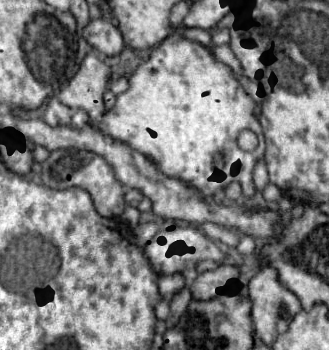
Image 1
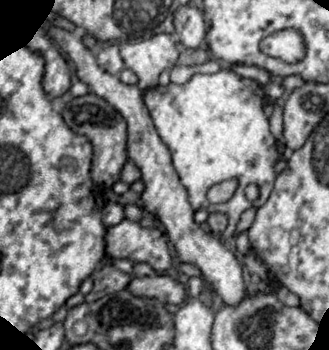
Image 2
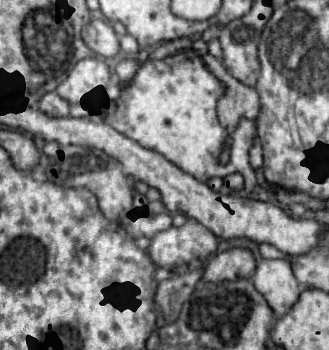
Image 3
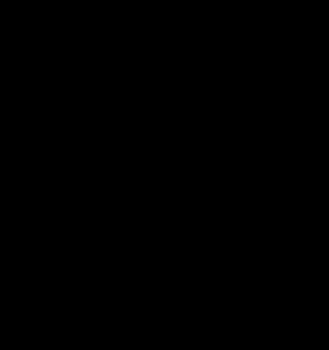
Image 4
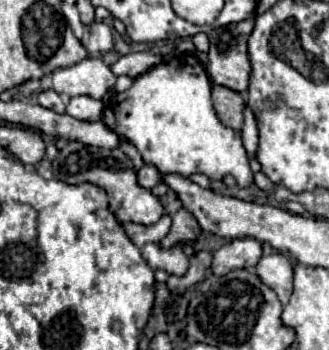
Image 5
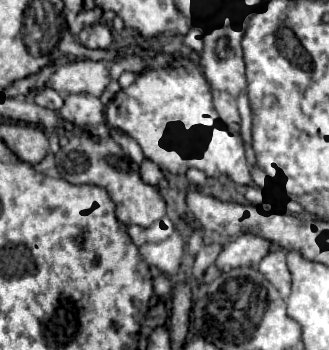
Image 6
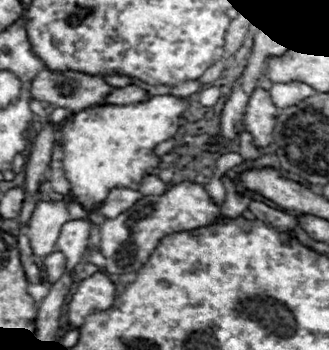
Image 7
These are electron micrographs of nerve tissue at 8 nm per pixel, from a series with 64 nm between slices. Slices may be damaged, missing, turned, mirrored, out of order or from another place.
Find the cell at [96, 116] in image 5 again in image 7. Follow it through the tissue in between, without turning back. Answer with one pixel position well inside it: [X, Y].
[72, 241]

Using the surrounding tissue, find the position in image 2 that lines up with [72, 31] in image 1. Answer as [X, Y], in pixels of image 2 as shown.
[168, 4]

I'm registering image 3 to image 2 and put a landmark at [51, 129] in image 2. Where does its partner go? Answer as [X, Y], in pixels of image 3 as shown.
[45, 200]

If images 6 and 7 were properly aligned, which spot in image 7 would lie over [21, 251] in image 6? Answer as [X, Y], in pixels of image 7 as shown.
[195, 334]

